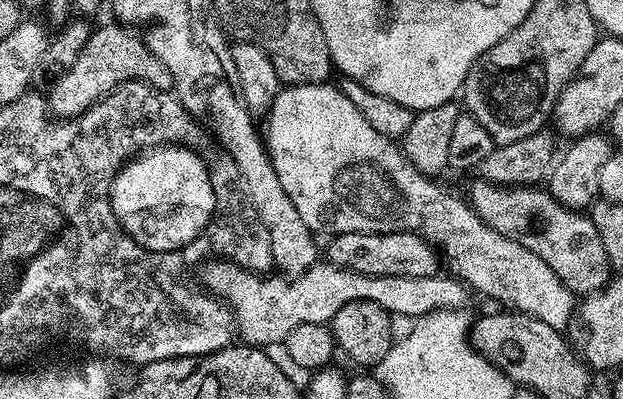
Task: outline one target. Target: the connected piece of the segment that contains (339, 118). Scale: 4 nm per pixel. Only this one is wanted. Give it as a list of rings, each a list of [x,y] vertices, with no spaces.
[[[334,83],[293,84],[280,87],[279,93],[266,113],[265,119],[267,119],[267,138],[265,134],[267,156],[271,159],[271,165],[277,170],[277,178],[281,178],[281,186],[285,186],[285,194],[289,194],[289,198],[293,201],[293,206],[297,206],[297,214],[301,214],[302,220],[305,221],[305,226],[309,226],[312,232],[316,234],[322,234],[322,232],[327,232],[326,234],[338,234],[341,232],[416,232],[421,239],[441,250],[446,271],[462,280],[464,284],[474,289],[478,295],[480,292],[483,296],[492,296],[495,300],[504,300],[507,303],[504,305],[508,309],[523,312],[525,315],[537,318],[541,322],[545,322],[557,329],[562,329],[564,327],[563,324],[569,323],[570,320],[572,323],[573,313],[577,308],[577,297],[574,292],[570,292],[561,282],[561,278],[557,278],[557,274],[553,274],[553,270],[549,270],[549,266],[545,266],[545,262],[541,262],[541,258],[537,258],[537,254],[533,254],[533,250],[521,246],[521,242],[517,242],[513,238],[494,232],[471,209],[470,203],[463,201],[462,204],[453,193],[446,192],[441,185],[435,184],[439,182],[436,182],[430,176],[426,176],[425,173],[417,171],[411,165],[409,157],[403,153],[402,147],[396,141],[385,138],[385,134],[377,134],[377,130],[373,130],[373,126],[369,126],[369,122],[365,122],[364,116],[357,110],[357,106],[353,106],[353,102],[349,102],[349,98],[345,98],[345,94],[340,92]]]

